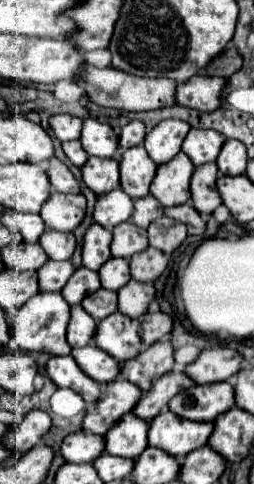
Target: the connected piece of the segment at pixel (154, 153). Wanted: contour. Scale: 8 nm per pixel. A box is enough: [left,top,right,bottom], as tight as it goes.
[144,120,190,162]

